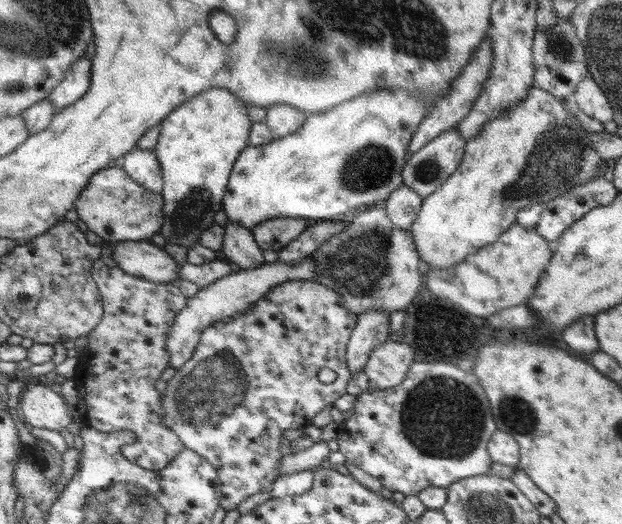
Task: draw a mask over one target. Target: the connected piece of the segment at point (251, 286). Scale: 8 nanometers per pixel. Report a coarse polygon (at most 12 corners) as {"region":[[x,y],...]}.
{"region":[[313,256],[266,263],[203,287],[177,314],[167,348],[177,371],[205,327],[234,317],[293,279],[313,280]]}

